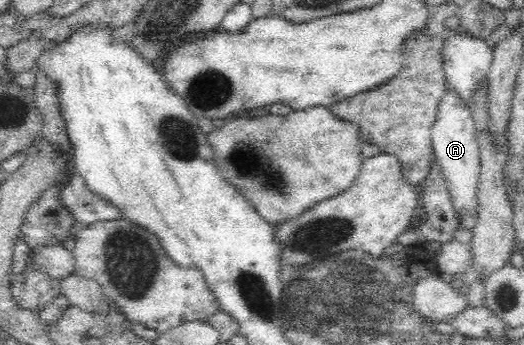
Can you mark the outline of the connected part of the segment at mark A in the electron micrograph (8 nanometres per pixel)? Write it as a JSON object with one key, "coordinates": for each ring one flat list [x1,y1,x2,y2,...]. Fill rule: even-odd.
{"coordinates":[[447,88,447,92,441,99,437,120,432,126,431,141,436,164,440,166,440,171,455,212,463,216,475,216,477,214,477,206,479,206,477,188,479,188,478,182,481,168,480,143,476,136,476,122,473,120,471,111,462,105,459,97,449,88]]}

